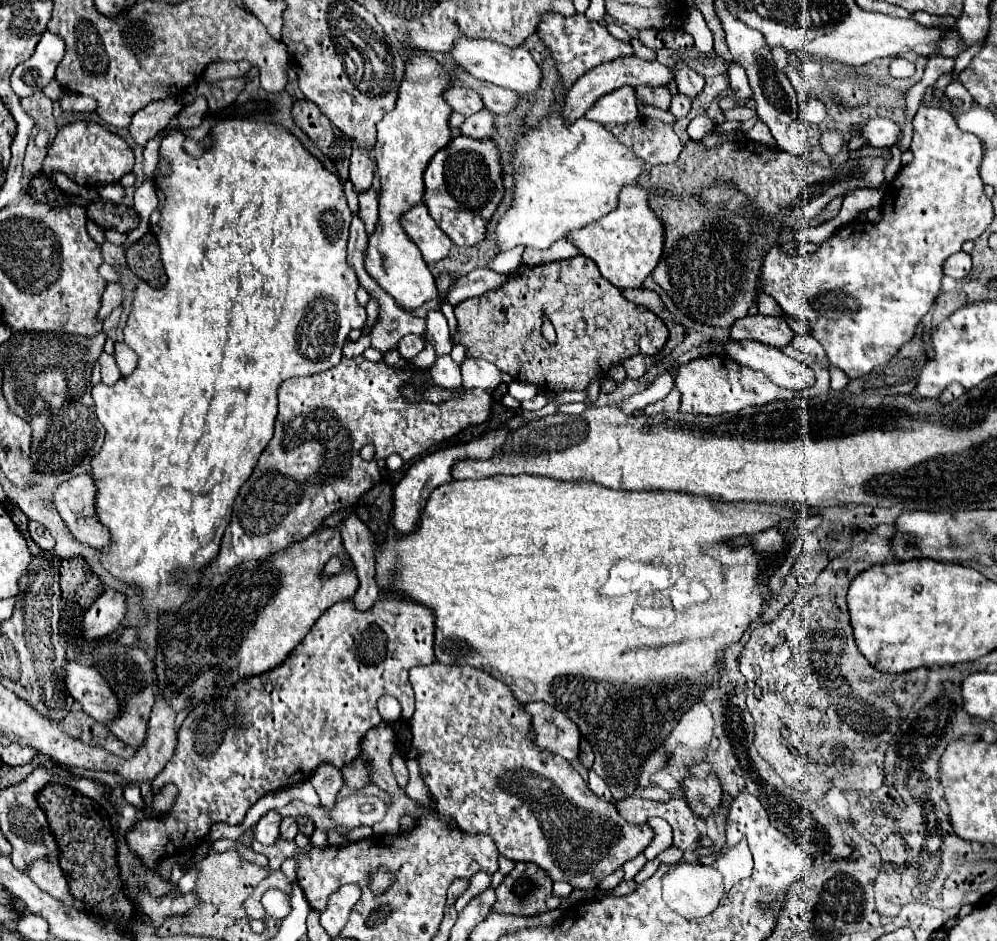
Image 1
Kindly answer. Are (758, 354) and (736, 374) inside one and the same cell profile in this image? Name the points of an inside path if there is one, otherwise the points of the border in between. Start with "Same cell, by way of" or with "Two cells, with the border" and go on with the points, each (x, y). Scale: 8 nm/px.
Two cells, with the border (727, 354), (736, 363), (756, 371), (761, 371), (777, 386), (793, 390), (802, 390), (814, 384), (815, 375), (812, 368), (808, 365)

